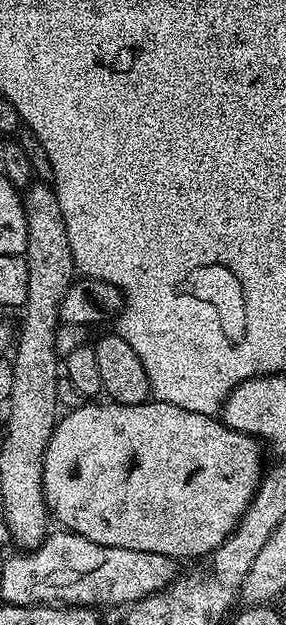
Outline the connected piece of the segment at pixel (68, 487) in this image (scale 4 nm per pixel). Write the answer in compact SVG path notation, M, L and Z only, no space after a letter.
M86 401L83 407L78 407L75 411L70 411L61 416L58 422L54 425L54 432L46 446L44 453L44 461L42 462L42 488L44 489L44 497L46 498L46 505L51 516L54 515L59 519L61 526L68 531L74 531L80 537L88 537L88 541L96 541L96 545L108 545L109 547L119 547L120 549L136 549L137 551L147 551L148 553L160 553L168 556L169 559L181 561L181 559L198 559L209 557L213 555L221 543L229 537L232 532L238 528L238 523L242 519L242 514L248 509L248 505L252 501L252 497L258 492L258 484L262 481L264 474L264 466L262 467L262 451L264 447L259 440L255 439L253 435L246 435L243 431L234 431L227 423L223 423L221 418L213 415L205 415L204 413L192 413L188 409L180 409L180 405L172 405L171 403L159 403L157 401L147 401L140 405L124 405L123 403L115 403L113 401L105 401L106 403L98 404L98 401Z

